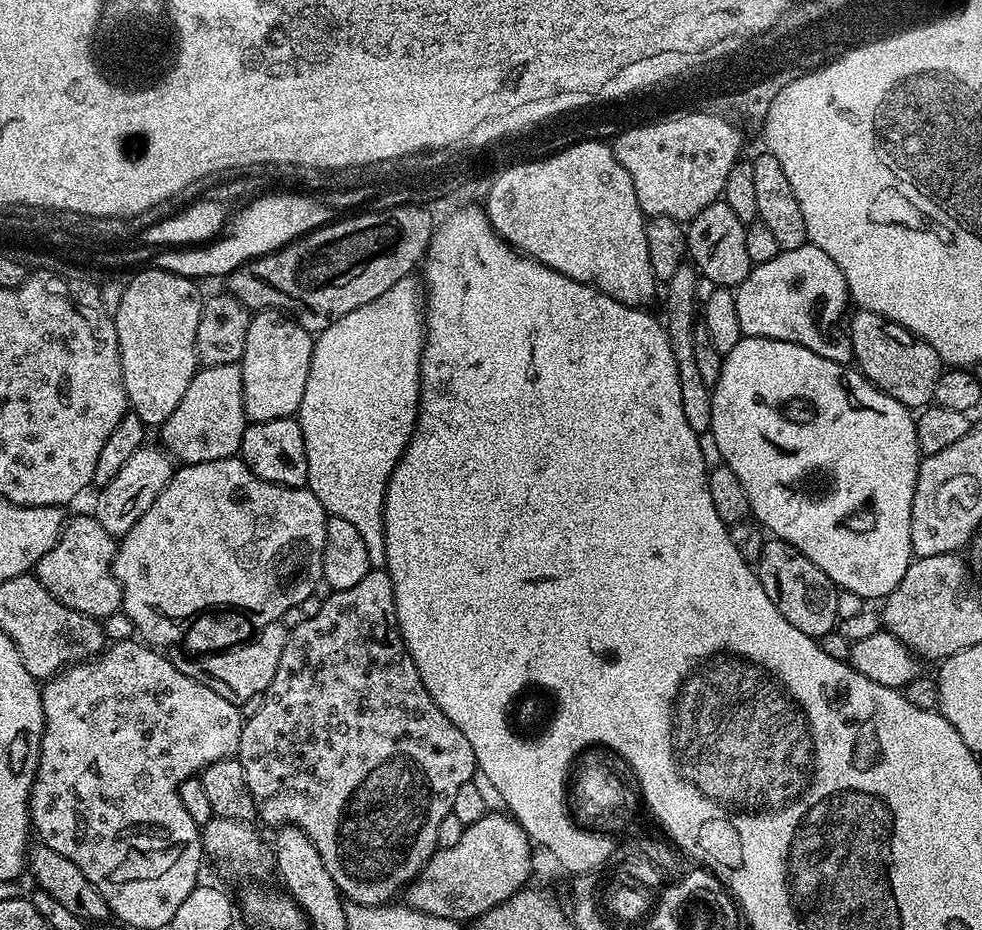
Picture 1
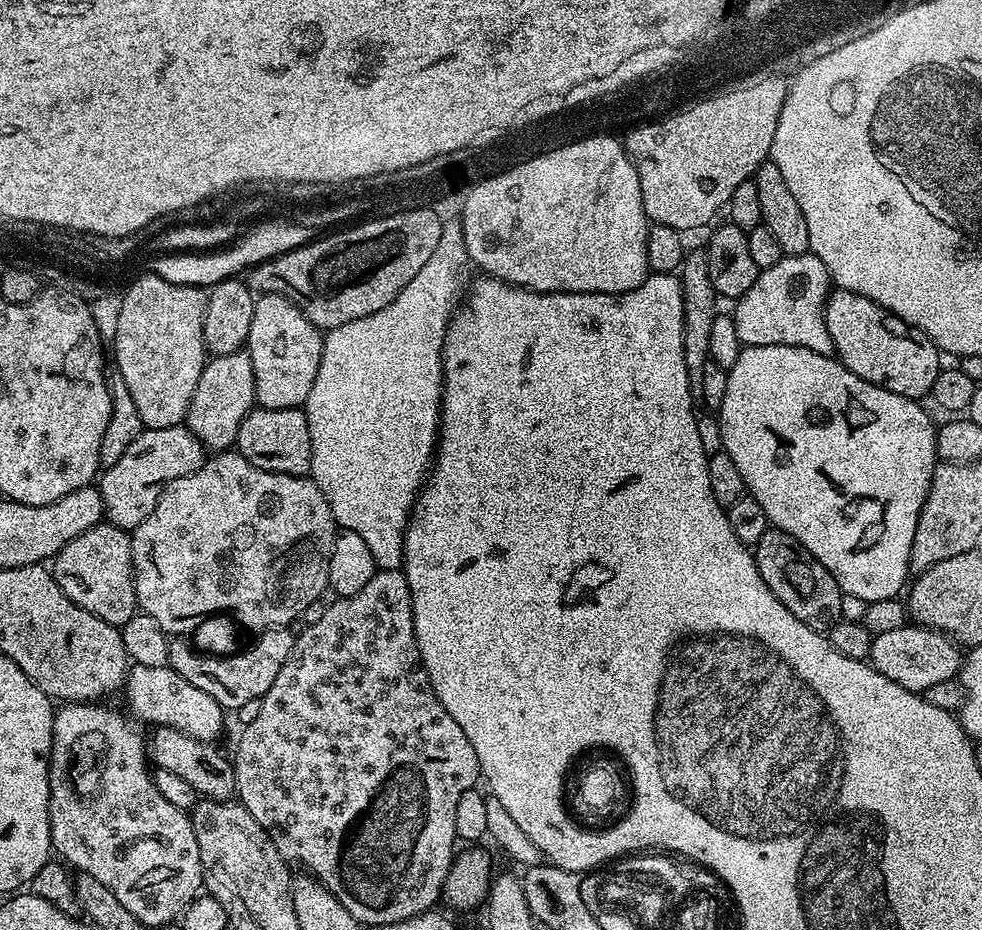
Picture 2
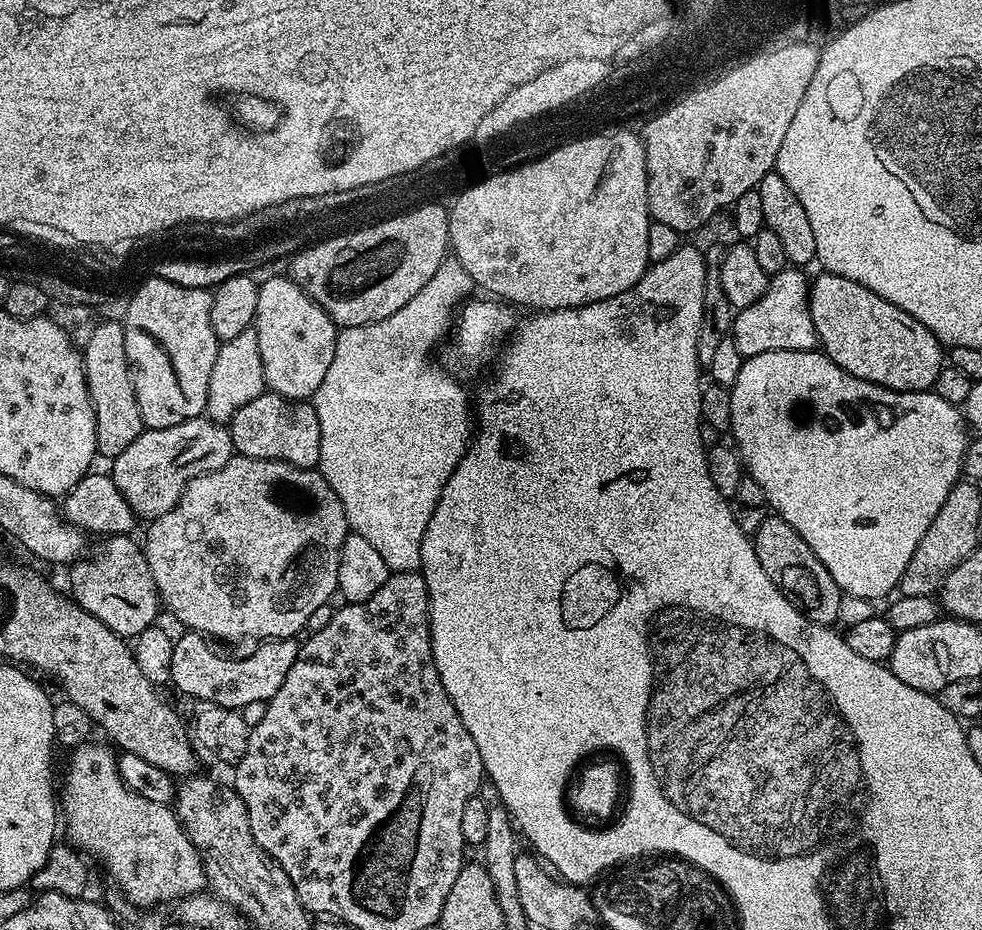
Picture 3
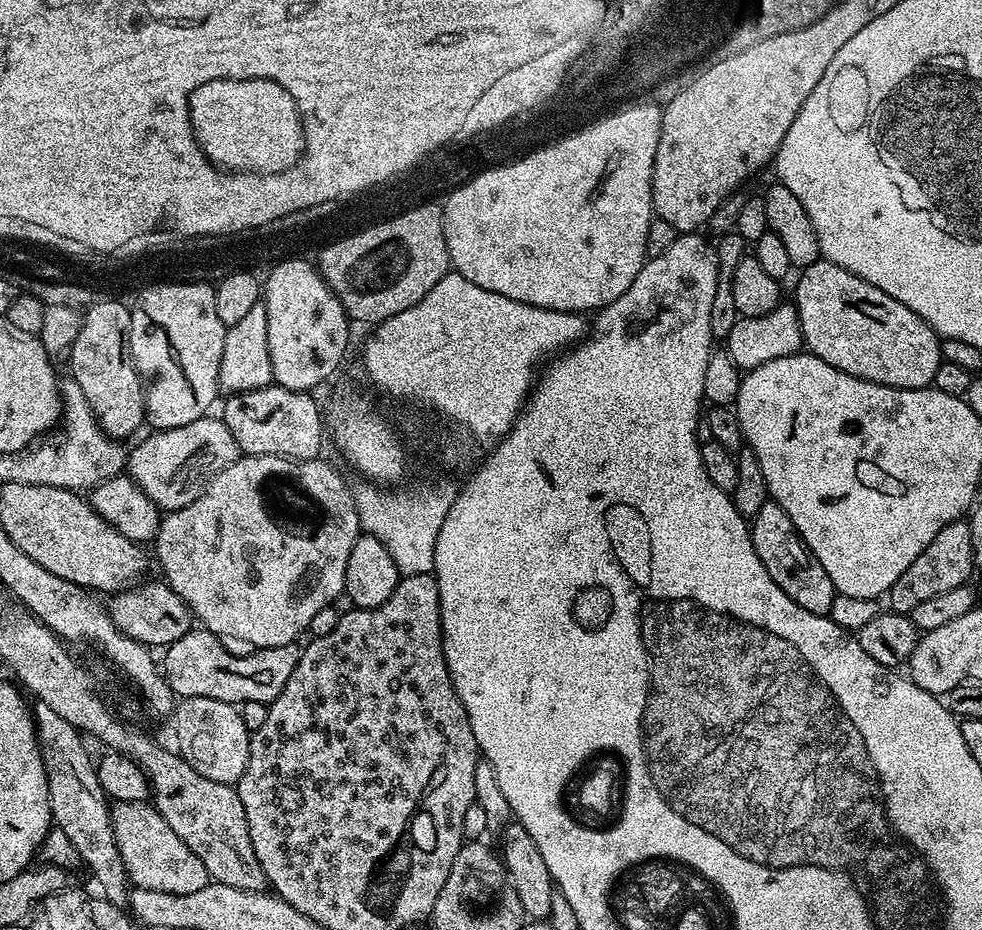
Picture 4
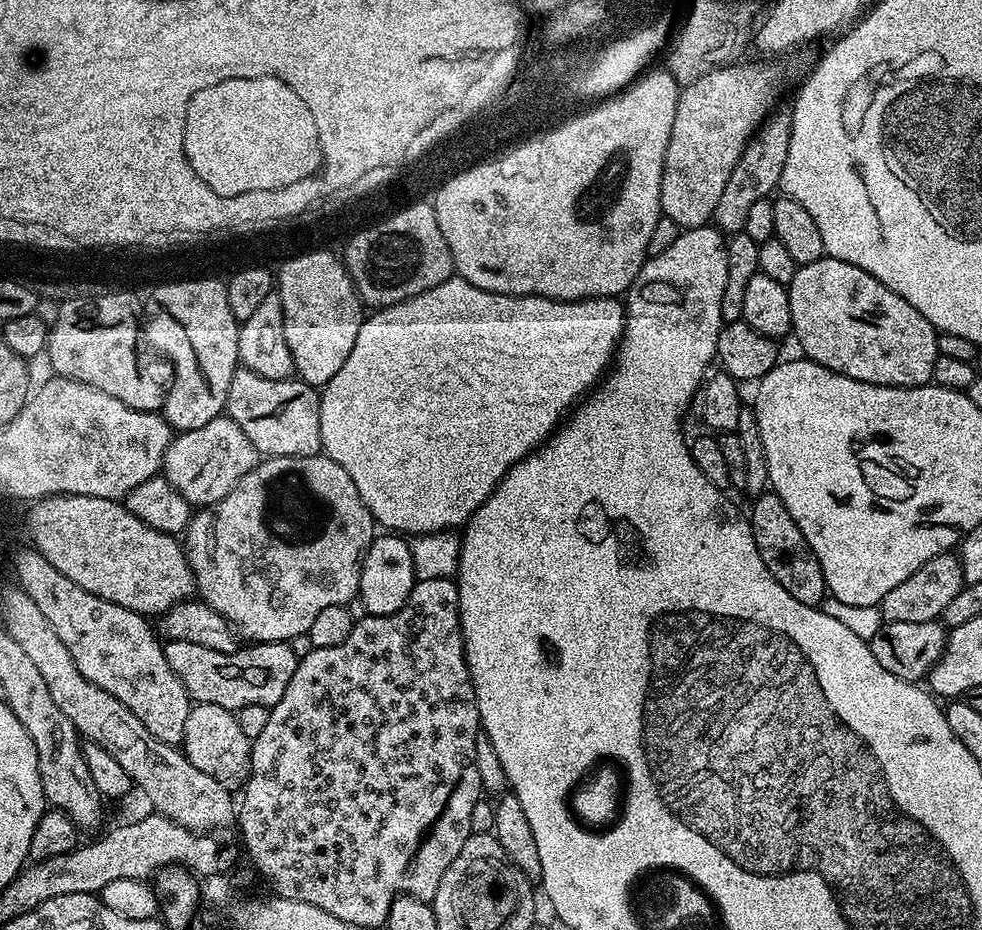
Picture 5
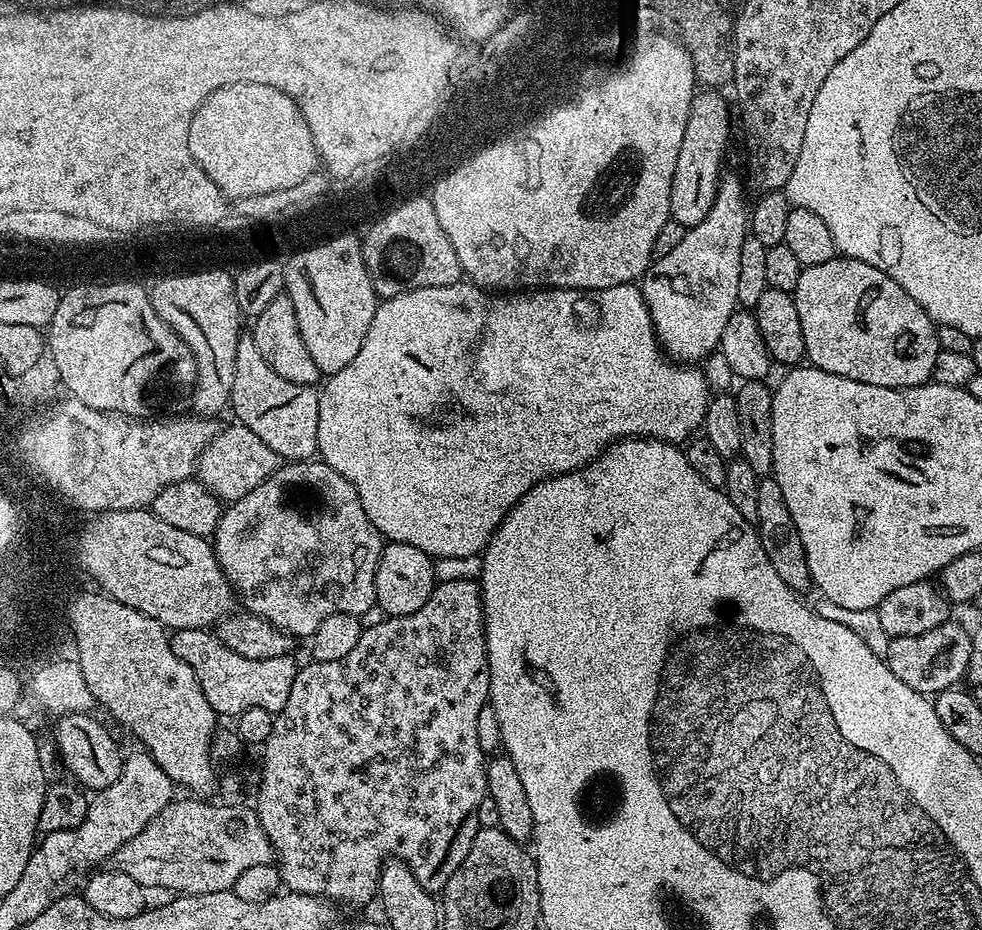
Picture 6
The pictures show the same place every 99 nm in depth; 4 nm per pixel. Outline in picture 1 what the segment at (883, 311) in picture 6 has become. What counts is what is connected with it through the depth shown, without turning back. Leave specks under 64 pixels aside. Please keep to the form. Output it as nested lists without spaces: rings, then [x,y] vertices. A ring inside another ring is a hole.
[[[856,310],[851,313],[846,324],[848,337],[852,343],[852,359],[855,367],[878,390],[890,394],[898,402],[902,402],[907,408],[923,410],[934,401],[934,386],[938,382],[942,371],[942,362],[938,354],[924,340],[919,340],[912,332],[907,332],[902,326],[890,322],[873,312]]]

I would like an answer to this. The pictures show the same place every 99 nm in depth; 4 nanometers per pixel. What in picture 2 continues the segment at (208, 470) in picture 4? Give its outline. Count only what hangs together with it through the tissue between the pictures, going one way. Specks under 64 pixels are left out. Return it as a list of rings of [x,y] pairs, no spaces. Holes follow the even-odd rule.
[[[188,427],[145,428],[138,438],[134,438],[126,454],[122,454],[114,466],[103,469],[99,477],[98,487],[107,523],[125,530],[137,528],[150,510],[158,506],[158,498],[167,484],[174,482],[174,478],[192,476],[204,465],[205,459],[204,445]]]

